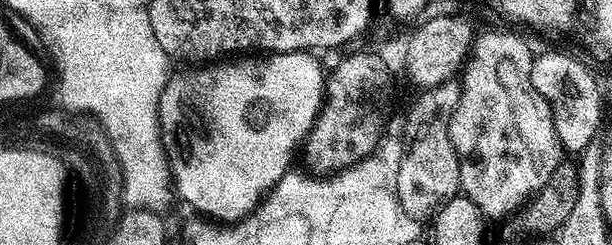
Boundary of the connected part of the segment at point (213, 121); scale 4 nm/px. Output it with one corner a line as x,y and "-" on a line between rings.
308,50
298,52
274,52
271,54
248,54
245,60
228,58
223,62
208,62
203,66
192,66
189,72
169,75
168,85
160,95
160,134
164,142
164,155
168,159
168,171
174,192
181,196
192,208
197,208
201,217
212,222
235,222
244,219
259,206
260,201
272,191
278,181
293,167
292,159
302,148
326,99
326,68
320,65
319,55

